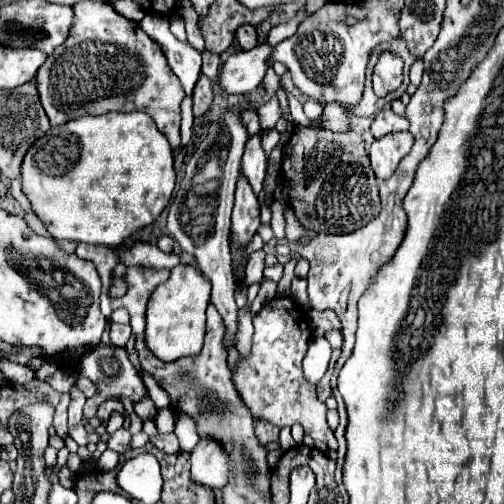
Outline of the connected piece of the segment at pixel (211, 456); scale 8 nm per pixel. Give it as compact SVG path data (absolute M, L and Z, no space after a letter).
M201 438L201 442L191 452L191 478L201 486L209 486L215 492L227 484L227 466L223 450L217 442Z

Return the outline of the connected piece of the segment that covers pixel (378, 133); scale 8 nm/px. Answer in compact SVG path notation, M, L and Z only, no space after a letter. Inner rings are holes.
M389 108L381 110L381 112L375 116L373 124L371 124L371 134L373 134L375 138L381 138L381 136L391 134L391 132L403 132L403 130L409 130L409 120L407 120L405 116L395 114L395 112L389 110Z

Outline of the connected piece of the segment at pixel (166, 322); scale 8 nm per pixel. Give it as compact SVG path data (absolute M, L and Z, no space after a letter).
M179 264L171 270L167 282L159 284L147 304L145 342L159 360L171 362L181 356L199 354L205 336L205 310L209 306L211 282L191 264Z

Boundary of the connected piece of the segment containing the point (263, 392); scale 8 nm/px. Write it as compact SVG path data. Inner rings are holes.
M273 298L255 314L253 326L255 334L249 356L237 358L235 368L231 368L233 384L253 418L271 422L279 428L301 424L305 434L309 434L315 442L323 442L327 448L337 450L337 440L325 420L327 406L317 400L315 386L305 380L301 370L301 360L311 338L307 316L291 298Z

